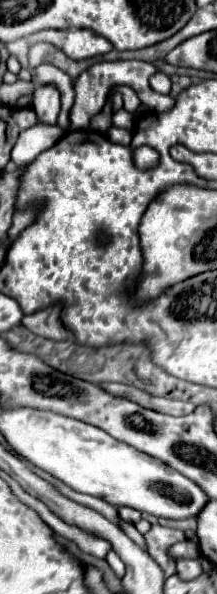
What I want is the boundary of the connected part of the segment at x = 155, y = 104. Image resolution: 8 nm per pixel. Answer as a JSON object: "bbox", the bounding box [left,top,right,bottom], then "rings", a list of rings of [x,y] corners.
{"bbox":[69,60,174,131],"rings":[[[119,60],[113,63],[95,63],[93,67],[89,67],[87,71],[83,71],[79,75],[79,79],[75,81],[75,103],[71,107],[69,113],[69,131],[75,129],[87,129],[89,121],[93,115],[97,115],[103,109],[103,101],[107,101],[107,91],[113,85],[129,85],[137,91],[141,103],[154,112],[164,112],[174,106],[174,99],[170,95],[162,95],[155,93],[149,85],[149,78],[158,71],[158,69],[149,62],[140,60]]]}

